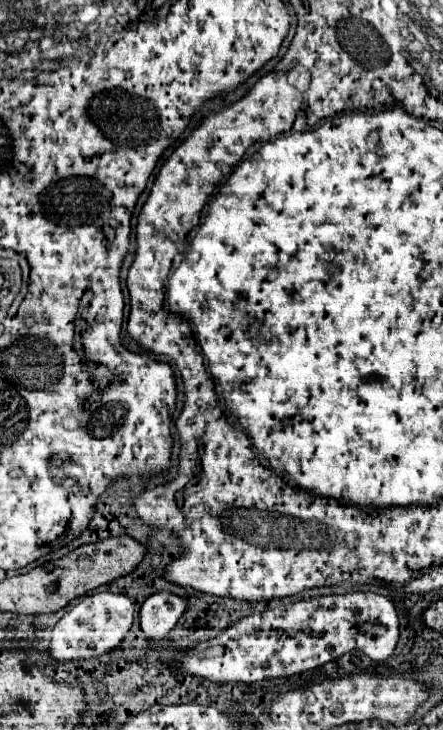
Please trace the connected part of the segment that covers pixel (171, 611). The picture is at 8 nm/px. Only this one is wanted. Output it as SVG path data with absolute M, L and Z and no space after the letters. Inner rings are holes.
M154 592L140 609L140 628L150 640L162 640L180 618L180 598L170 592Z

